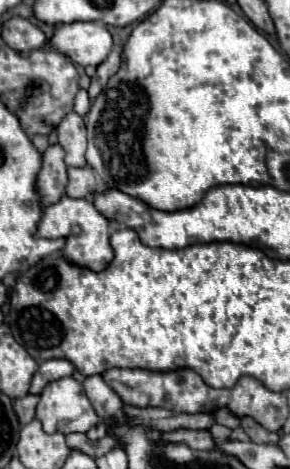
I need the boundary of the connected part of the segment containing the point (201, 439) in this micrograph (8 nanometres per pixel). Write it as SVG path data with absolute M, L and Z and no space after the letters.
M179 429L171 433L163 433L165 441L173 443L185 443L191 449L213 449L217 447L217 441L213 439L211 431L189 431L189 429Z

